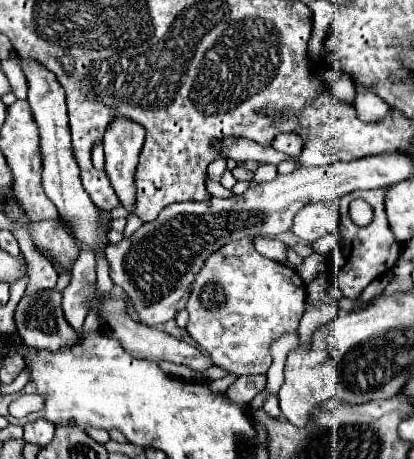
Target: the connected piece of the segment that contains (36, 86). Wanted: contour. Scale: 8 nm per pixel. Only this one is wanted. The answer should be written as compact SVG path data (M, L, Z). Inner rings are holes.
M21 60L29 82L29 104L39 124L41 132L41 154L43 154L43 188L47 198L57 206L59 216L71 226L77 240L81 240L81 250L95 250L97 244L105 238L105 230L99 224L99 208L91 202L89 194L81 186L79 166L73 158L71 150L71 134L67 124L67 106L65 106L65 92L55 80L55 76L45 70L41 64L31 60Z

